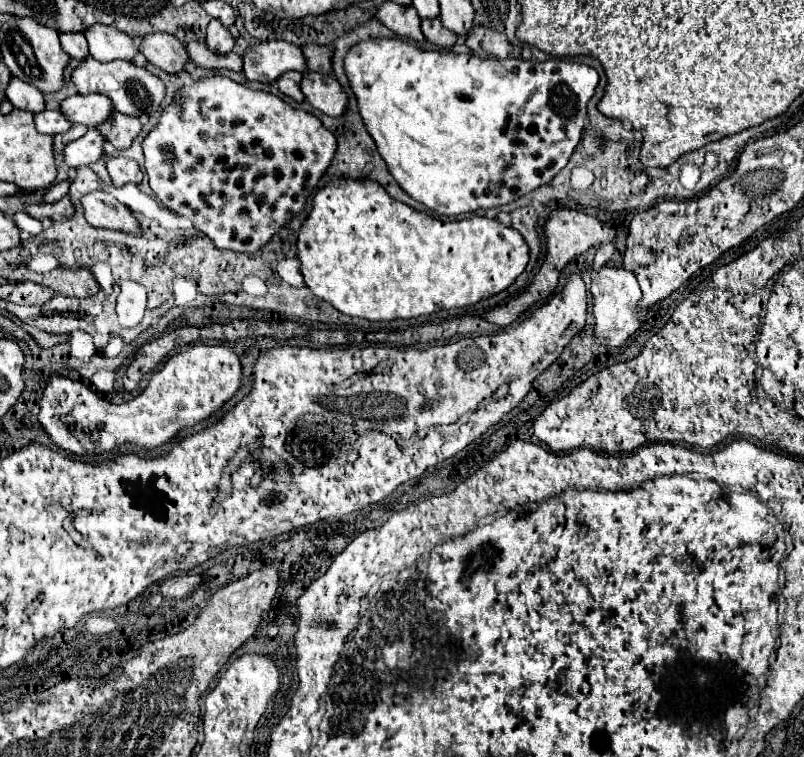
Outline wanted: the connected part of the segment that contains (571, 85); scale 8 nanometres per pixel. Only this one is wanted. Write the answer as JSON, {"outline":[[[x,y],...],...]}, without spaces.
{"outline":[[[369,38],[357,42],[345,56],[345,74],[349,78],[351,90],[357,98],[357,108],[359,114],[365,122],[367,132],[375,140],[377,152],[385,160],[391,176],[401,184],[401,188],[413,198],[425,204],[429,210],[439,212],[441,216],[459,216],[467,212],[475,212],[479,208],[497,208],[503,204],[509,204],[517,200],[519,196],[525,196],[527,192],[547,184],[555,174],[559,174],[565,164],[569,162],[575,146],[581,140],[583,128],[587,124],[587,102],[595,92],[595,86],[599,82],[597,72],[587,66],[587,64],[577,64],[571,60],[563,58],[551,58],[545,62],[535,62],[535,60],[523,60],[523,58],[505,58],[505,60],[495,60],[487,58],[483,60],[481,56],[475,54],[455,54],[449,50],[419,50],[413,44],[403,42],[401,38]]]}

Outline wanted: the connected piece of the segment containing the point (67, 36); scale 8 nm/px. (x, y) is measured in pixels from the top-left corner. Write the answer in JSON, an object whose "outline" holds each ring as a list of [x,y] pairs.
{"outline":[[[61,32],[59,40],[61,40],[61,48],[75,60],[83,60],[89,54],[87,40],[79,32]]]}

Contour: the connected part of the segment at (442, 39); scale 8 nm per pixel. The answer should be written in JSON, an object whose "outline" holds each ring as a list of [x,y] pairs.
{"outline":[[[435,18],[435,20],[421,20],[421,30],[423,30],[423,36],[425,36],[429,42],[439,44],[439,46],[443,46],[443,48],[453,46],[455,40],[457,40],[457,36],[455,36],[451,30],[443,28],[443,24],[441,24],[439,18]]]}

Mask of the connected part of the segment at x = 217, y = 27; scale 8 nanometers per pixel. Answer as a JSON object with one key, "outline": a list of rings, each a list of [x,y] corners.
{"outline":[[[213,18],[207,26],[207,38],[205,38],[207,46],[213,50],[213,52],[219,52],[219,54],[227,54],[233,50],[233,36],[231,32],[221,24],[221,20]]]}

